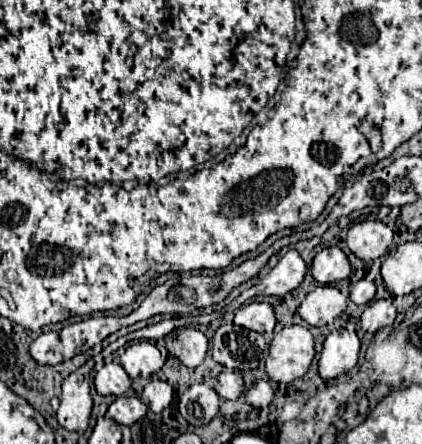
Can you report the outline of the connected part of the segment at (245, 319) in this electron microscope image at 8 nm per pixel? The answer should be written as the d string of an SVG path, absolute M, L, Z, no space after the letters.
M265 301L245 303L235 313L235 325L241 325L241 327L251 329L251 331L259 331L263 335L271 335L273 327L275 327L273 307Z

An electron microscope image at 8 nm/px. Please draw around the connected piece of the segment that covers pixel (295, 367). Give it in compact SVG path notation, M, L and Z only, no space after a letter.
M283 327L273 335L273 341L269 345L269 357L265 359L267 375L277 383L291 383L307 373L313 355L313 335L307 327Z

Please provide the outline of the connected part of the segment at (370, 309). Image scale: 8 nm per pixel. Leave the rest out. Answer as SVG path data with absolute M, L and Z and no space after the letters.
M371 301L361 315L361 329L367 333L375 333L377 329L391 325L395 321L395 307L391 301Z

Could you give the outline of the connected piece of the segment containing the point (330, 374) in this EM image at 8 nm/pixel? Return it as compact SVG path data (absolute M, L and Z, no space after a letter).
M339 329L327 335L319 357L319 375L323 379L335 379L357 365L359 359L359 337L353 331Z

